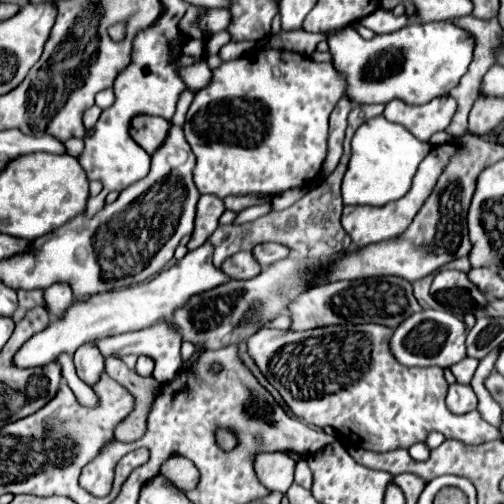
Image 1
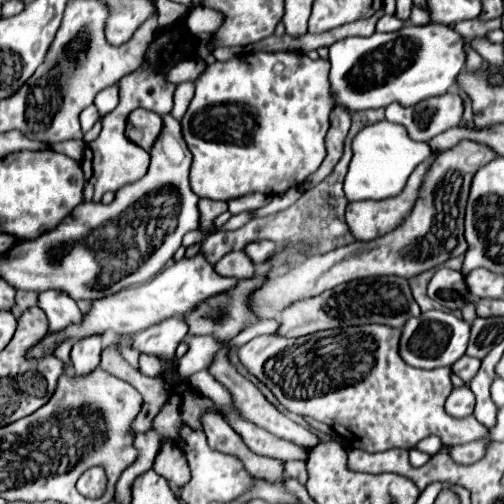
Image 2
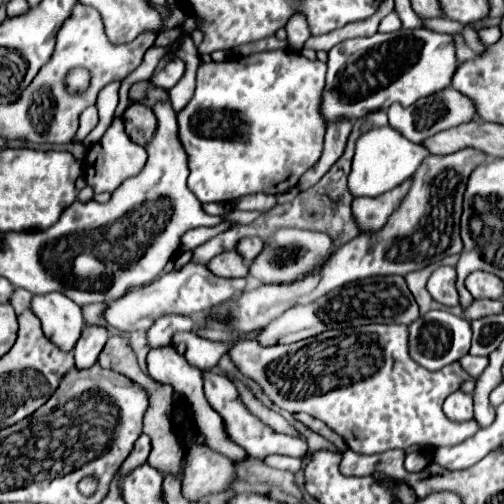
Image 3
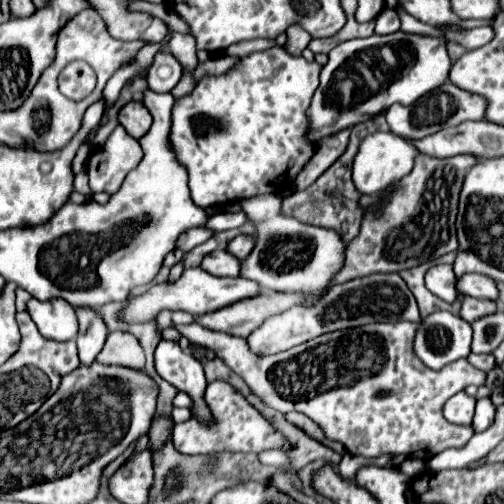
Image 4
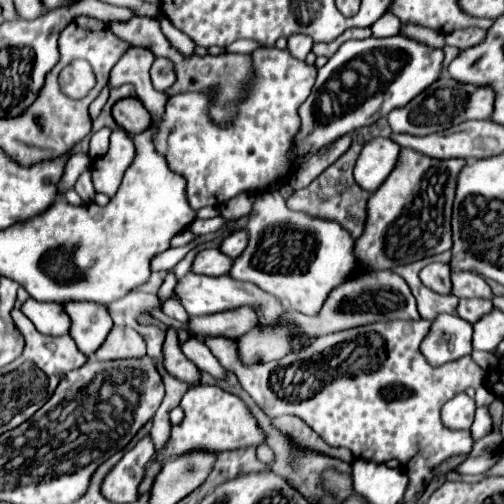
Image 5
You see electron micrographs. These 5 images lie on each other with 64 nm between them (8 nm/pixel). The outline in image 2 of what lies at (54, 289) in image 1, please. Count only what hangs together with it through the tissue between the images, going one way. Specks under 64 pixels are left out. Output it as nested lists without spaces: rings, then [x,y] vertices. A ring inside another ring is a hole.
[[[40,292],[38,308],[42,308],[48,318],[48,332],[60,332],[60,328],[68,328],[68,324],[80,324],[82,312],[66,292]]]

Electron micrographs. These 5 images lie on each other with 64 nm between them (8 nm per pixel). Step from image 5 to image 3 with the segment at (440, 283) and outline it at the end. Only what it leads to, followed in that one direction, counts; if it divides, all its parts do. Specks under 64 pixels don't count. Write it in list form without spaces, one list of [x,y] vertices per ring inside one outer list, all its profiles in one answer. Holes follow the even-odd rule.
[[[452,266],[436,268],[428,278],[428,292],[434,300],[446,306],[458,306],[458,292],[456,292],[456,270]]]

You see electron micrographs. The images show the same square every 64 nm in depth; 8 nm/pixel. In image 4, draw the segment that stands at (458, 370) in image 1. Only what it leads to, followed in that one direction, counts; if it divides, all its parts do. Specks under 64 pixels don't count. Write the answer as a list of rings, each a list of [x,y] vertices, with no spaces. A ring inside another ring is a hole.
[[[470,354],[468,362],[484,372],[490,372],[494,368],[494,356],[492,354]]]

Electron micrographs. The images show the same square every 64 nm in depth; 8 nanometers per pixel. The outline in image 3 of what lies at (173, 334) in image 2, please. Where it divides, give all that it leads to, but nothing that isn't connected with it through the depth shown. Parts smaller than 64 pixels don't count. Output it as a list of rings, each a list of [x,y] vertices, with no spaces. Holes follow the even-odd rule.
[[[180,314],[160,316],[160,320],[156,320],[156,324],[152,324],[152,328],[148,330],[148,344],[152,348],[170,344],[174,332],[192,330],[192,328],[194,328],[194,320],[190,316],[180,316]]]

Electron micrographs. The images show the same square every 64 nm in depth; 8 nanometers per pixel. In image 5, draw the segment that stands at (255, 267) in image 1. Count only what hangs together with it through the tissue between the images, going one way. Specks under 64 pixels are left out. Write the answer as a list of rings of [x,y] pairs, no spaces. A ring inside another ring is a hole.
[[[216,248],[212,250],[204,250],[196,254],[196,260],[192,262],[192,272],[196,274],[204,274],[204,276],[222,276],[230,270],[232,258],[224,256],[222,252],[216,252]]]

